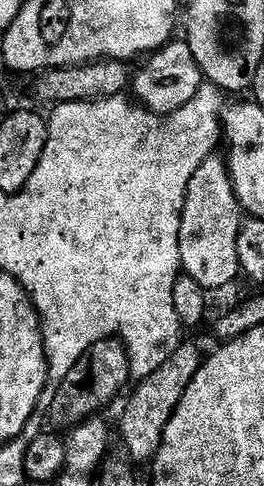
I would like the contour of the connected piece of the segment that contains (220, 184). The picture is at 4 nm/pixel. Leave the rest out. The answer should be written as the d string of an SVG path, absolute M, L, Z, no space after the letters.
M212 156L193 172L193 180L189 180L185 192L185 204L181 216L181 236L179 247L181 248L181 270L184 275L197 284L201 284L204 290L214 292L222 286L227 286L235 277L240 277L241 267L237 256L237 244L239 243L239 229L245 221L244 211L239 205L239 197L235 195L235 189L231 183L231 176L227 173L227 164L222 157Z

